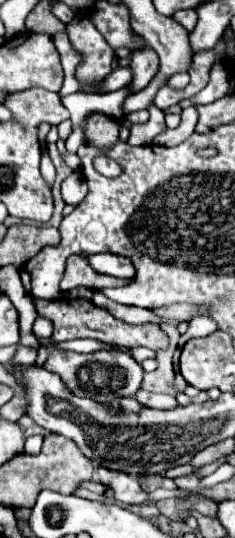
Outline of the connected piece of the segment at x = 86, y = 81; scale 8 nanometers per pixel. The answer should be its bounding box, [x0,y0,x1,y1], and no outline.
[66,16,114,86]

